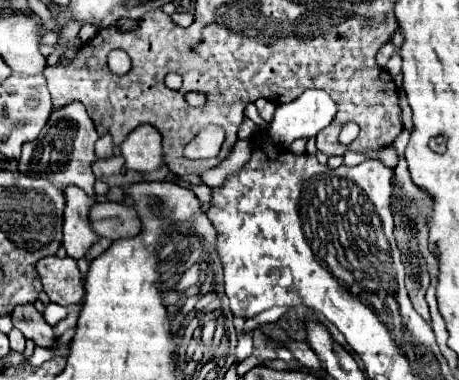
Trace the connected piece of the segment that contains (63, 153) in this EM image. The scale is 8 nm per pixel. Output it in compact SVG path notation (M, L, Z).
M67 104L65 108L53 110L39 138L23 146L23 154L19 158L19 172L27 176L43 176L45 180L51 180L57 188L79 186L95 202L101 202L101 198L97 198L93 192L95 174L91 170L91 164L95 162L95 142L97 130L87 116L83 104Z

